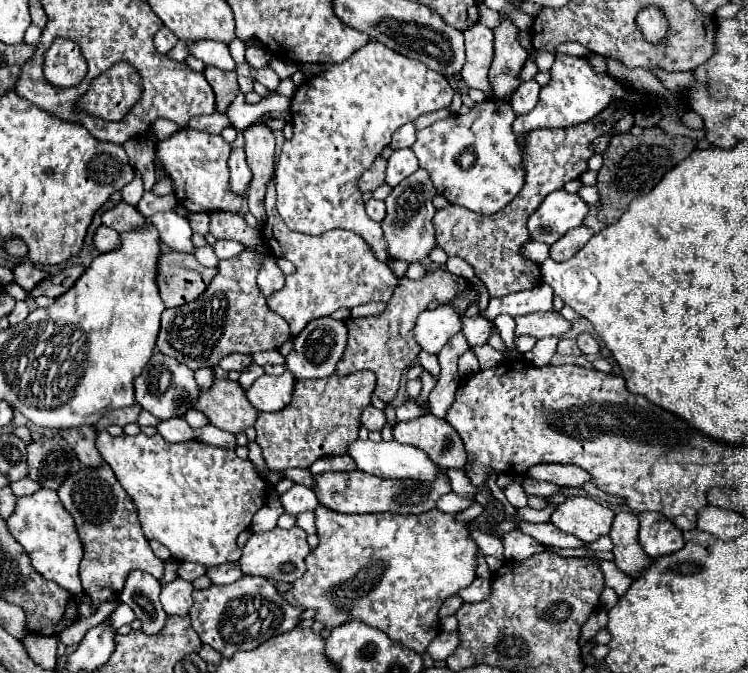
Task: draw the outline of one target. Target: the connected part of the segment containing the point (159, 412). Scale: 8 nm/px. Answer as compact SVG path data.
M159 351L153 353L149 359L149 365L145 365L143 373L133 381L135 385L135 401L153 413L157 419L171 419L185 415L187 409L191 409L199 399L199 385L195 383L193 371L187 365L181 365L175 357L167 357Z

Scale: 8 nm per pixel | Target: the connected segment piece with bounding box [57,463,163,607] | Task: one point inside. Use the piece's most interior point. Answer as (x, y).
(106, 518)

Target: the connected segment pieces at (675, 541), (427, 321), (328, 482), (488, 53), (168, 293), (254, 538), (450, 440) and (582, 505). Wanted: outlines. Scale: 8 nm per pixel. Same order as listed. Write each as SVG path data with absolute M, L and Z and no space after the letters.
M645 511L645 513L639 513L637 517L639 517L637 539L649 557L657 559L685 545L681 531L665 515L657 511Z
M439 305L433 311L423 311L415 325L415 341L429 353L439 353L443 345L463 327L461 313L449 305Z
M359 469L351 473L323 473L315 475L315 493L321 505L339 511L339 513L383 513L383 511L395 511L395 513L423 513L435 507L441 495L449 493L449 477L445 471L437 473L437 479L431 481L415 481L415 479L381 479L373 477L369 473L361 473Z
M475 23L465 31L465 65L461 69L467 87L479 89L487 99L493 99L493 87L489 83L489 65L493 61L493 31L481 23Z
M165 253L159 257L159 293L167 307L179 307L197 299L211 279L217 275L217 269L203 267L195 255L187 253Z
M275 527L273 531L253 533L243 547L243 555L239 565L245 575L263 575L275 581L289 581L293 583L305 573L305 557L311 553L307 545L307 533L301 527L293 527L289 531Z
M431 413L409 421L397 421L393 427L393 439L425 451L441 469L461 469L467 459L459 433L445 419Z
M567 497L565 503L561 503L557 507L557 511L553 511L551 515L551 523L561 529L563 533L569 533L569 535L575 535L577 539L585 541L585 543L595 543L601 535L609 535L611 531L611 523L613 523L613 517L615 513L601 505L599 501L591 499L591 497Z

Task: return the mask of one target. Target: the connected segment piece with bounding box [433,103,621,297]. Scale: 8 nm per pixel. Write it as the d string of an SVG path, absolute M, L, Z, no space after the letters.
M613 103L605 109L605 113L599 113L589 123L581 123L569 129L533 131L527 139L527 151L523 155L523 165L527 165L527 181L523 189L517 193L517 197L493 215L477 215L461 205L449 205L445 209L439 209L433 217L437 245L447 255L457 255L469 261L475 267L475 275L481 277L483 283L487 285L491 297L505 297L509 293L537 287L541 283L539 265L519 255L519 247L525 241L529 241L529 231L525 231L525 221L529 213L533 213L533 209L537 209L537 205L551 191L563 189L567 181L577 179L587 171L587 161L593 155L591 141L605 133L611 133L613 123L619 119L619 115L621 115L621 105Z

